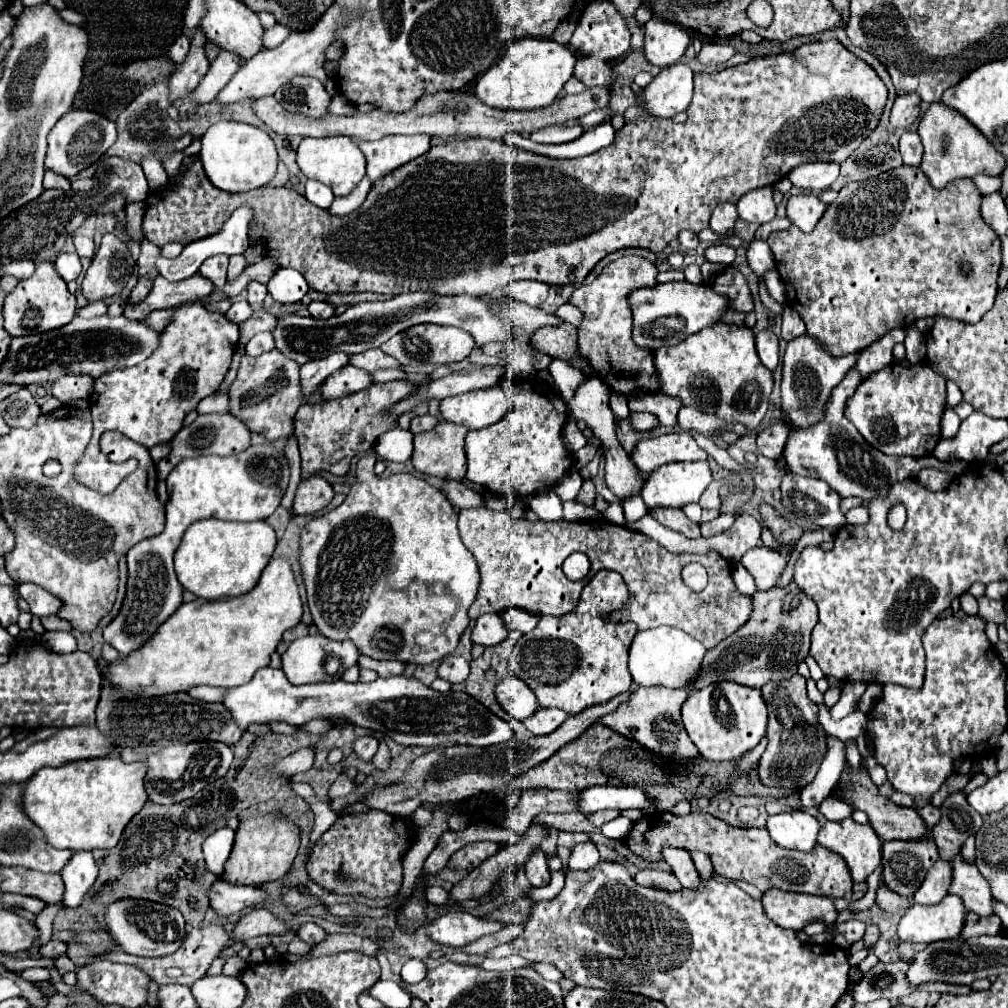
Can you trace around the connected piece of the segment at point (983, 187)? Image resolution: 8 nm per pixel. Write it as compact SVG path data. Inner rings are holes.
M975 175L971 177L971 181L975 183L975 187L979 189L981 195L987 195L987 193L993 193L1001 187L1001 179L999 177L989 177L989 175Z

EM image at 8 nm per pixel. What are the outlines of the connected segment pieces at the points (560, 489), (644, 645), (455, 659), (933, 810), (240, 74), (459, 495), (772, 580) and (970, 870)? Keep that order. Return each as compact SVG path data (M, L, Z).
M571 469L571 471L567 471L567 475L563 475L563 479L555 485L555 492L562 502L574 500L582 484L583 479L579 472Z
M657 627L639 631L629 649L629 671L637 685L665 685L671 689L689 687L703 669L707 649L703 643L687 635L685 631L671 627Z
M447 655L447 657L441 661L437 673L439 673L441 679L445 679L445 681L449 681L449 683L461 683L461 681L465 681L467 675L469 675L469 661L465 661L465 659L459 657L459 655Z
M925 805L925 807L917 809L917 813L919 813L919 817L925 821L925 825L927 825L929 829L931 829L931 827L939 821L939 817L941 817L939 807L933 807L933 805Z
M333 3L331 9L327 11L327 15L323 15L323 19L319 19L319 23L315 25L315 31L309 33L291 33L279 47L275 49L263 49L257 55L253 55L251 59L245 59L245 63L239 67L239 71L231 77L231 81L217 93L215 101L219 103L239 103L243 99L259 99L265 95L273 95L277 91L279 85L283 85L287 79L295 77L295 75L311 75L317 77L324 85L328 79L323 71L323 63L325 63L325 49L327 45L335 39L335 27L343 23L341 11L339 7Z
M443 481L443 495L457 507L457 509L467 509L467 507L479 507L483 505L479 493L471 491L465 487L461 481Z
M757 545L741 557L741 565L755 577L757 589L767 589L777 585L781 573L787 567L787 555Z
M955 855L949 865L953 871L949 893L959 895L969 911L979 915L991 915L993 895L987 887L987 881L979 875L975 863L965 861L961 855Z

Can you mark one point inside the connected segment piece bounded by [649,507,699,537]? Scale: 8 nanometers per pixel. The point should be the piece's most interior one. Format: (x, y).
(673, 518)

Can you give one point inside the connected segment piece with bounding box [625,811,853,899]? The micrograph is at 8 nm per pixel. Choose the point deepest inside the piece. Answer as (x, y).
(749, 854)

